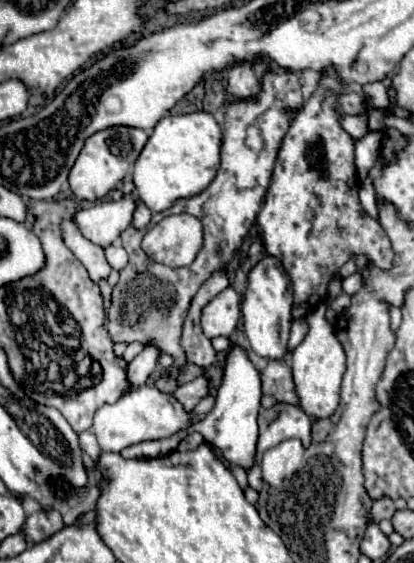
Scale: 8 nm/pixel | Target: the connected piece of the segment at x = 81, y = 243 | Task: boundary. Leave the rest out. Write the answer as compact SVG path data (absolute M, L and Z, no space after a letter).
M62 219L60 233L62 233L62 239L64 239L66 247L86 267L86 271L90 273L90 279L94 283L98 283L100 279L106 279L110 275L112 267L108 265L108 261L104 257L104 249L100 245L94 245L86 237L82 237L82 233L78 231L78 227L76 227L74 221Z

